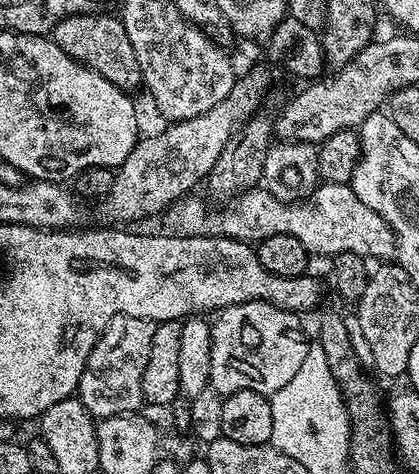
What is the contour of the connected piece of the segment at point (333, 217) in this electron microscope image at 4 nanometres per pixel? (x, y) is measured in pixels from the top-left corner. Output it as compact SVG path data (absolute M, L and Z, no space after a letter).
M320 183L310 200L297 204L281 202L262 187L252 188L250 192L239 193L232 204L235 204L232 208L210 208L195 194L178 199L165 212L166 231L173 236L224 236L244 242L287 234L297 238L308 254L316 252L328 258L361 256L371 262L387 262L396 255L393 230L377 210L369 210L357 198L350 184Z

